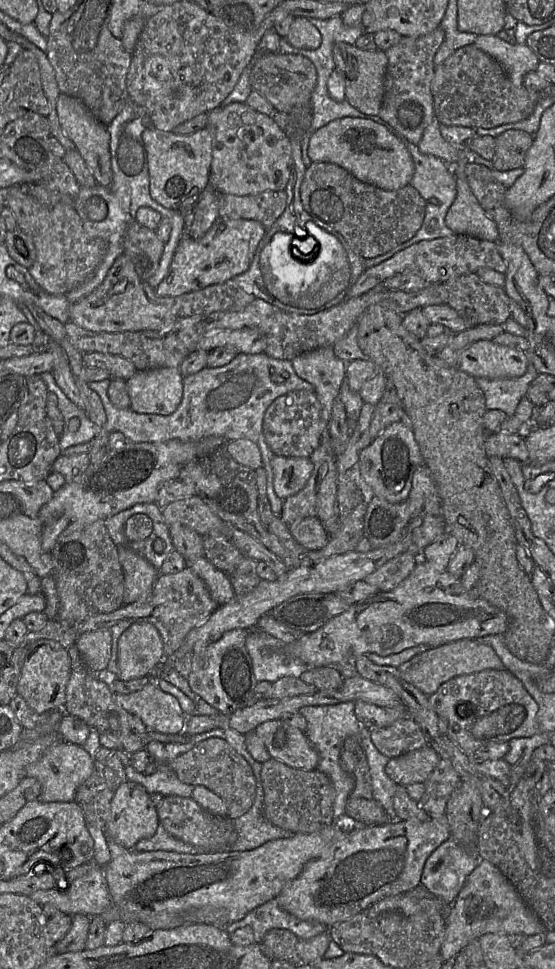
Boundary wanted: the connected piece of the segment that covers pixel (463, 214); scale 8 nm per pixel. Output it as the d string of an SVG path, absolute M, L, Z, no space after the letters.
M466 146L461 147L461 158L452 166L457 195L447 211L445 223L455 234L498 242L496 223L483 210L467 181L465 166L470 162L471 153Z

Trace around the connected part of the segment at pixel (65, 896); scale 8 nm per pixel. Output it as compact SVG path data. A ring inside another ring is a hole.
M93 868L69 886L65 876L57 876L60 879L56 888L35 891L29 897L41 906L51 904L72 917L78 913L101 915L112 906L103 869Z

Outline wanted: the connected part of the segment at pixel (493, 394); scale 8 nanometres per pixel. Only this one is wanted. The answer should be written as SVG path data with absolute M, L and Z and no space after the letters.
M528 361L526 372L516 378L488 379L475 378L483 391L488 410L502 410L508 417L515 414L519 401L526 395L529 384L537 377L538 371Z

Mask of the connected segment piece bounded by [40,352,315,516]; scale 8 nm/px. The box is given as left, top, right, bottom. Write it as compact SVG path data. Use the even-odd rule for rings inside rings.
M265 352L257 354L238 353L227 365L204 367L195 374L184 377L183 396L177 409L169 415L139 413L115 407L108 397L108 387L112 378L101 381L89 381L88 386L98 394L106 414L106 423L100 427L92 422L86 412L74 404L57 385L52 372L40 374L49 392L56 394L57 407L63 415L64 428L59 436L61 451L91 442L101 431L121 432L127 441L162 443L178 439L196 441L207 436L220 436L226 442L246 438L256 443L261 451L262 466L267 475L267 497L274 516L282 512L283 501L274 492L271 459L275 455L266 443L263 434L263 418L270 404L278 397L296 390L315 391L314 386L301 379L295 372L290 360L275 359ZM71 418L79 419L76 431L70 431L68 422Z

